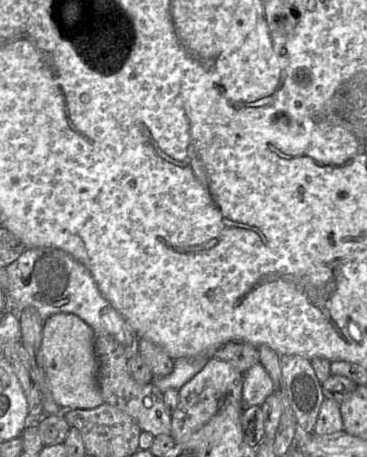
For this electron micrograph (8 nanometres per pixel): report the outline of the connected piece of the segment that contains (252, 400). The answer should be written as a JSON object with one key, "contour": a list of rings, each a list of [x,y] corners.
{"contour":[[[260,362],[243,374],[242,400],[245,406],[261,406],[273,393],[273,381]]]}

